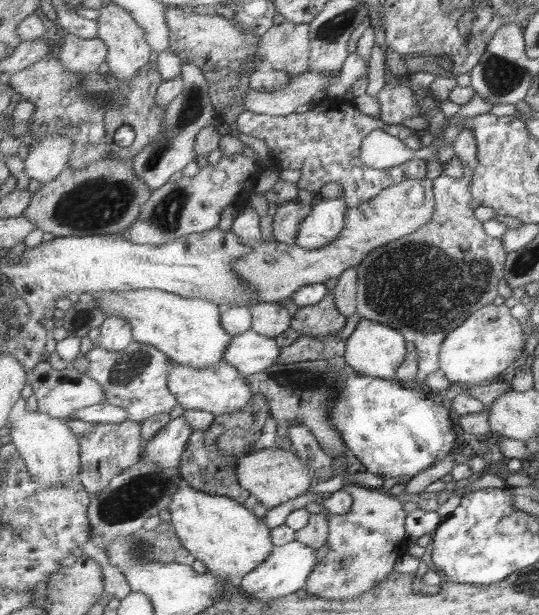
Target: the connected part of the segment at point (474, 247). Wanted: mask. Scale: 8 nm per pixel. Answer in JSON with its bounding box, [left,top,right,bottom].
[356,167,509,389]

